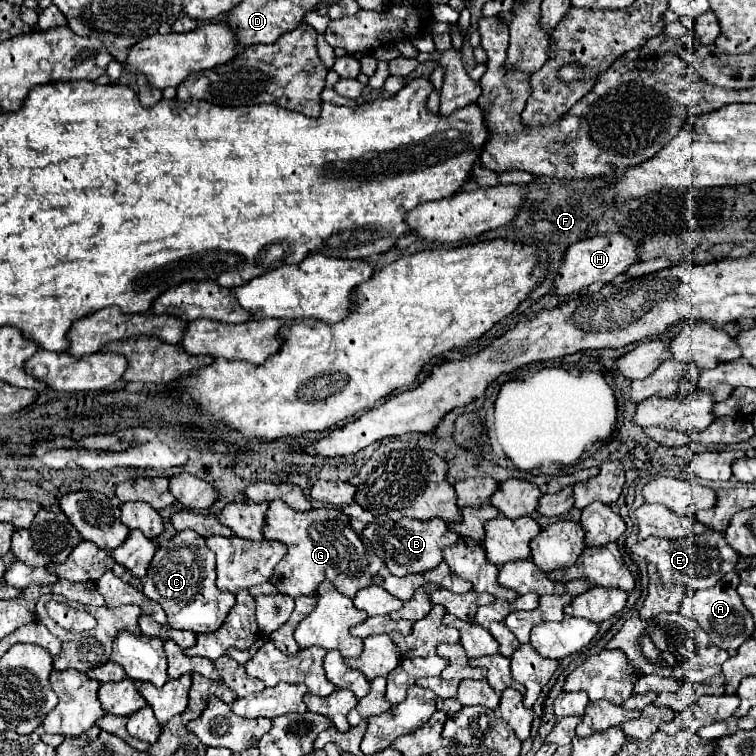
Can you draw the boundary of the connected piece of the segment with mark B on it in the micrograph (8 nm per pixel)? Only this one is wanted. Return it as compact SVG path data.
M379 516L375 522L371 522L363 536L375 546L377 554L385 560L389 572L393 576L405 576L411 572L427 572L433 570L443 562L443 550L447 546L453 546L459 536L455 532L449 532L447 524L441 518L431 518L427 522L415 520L415 518L401 518L391 520L389 516Z

